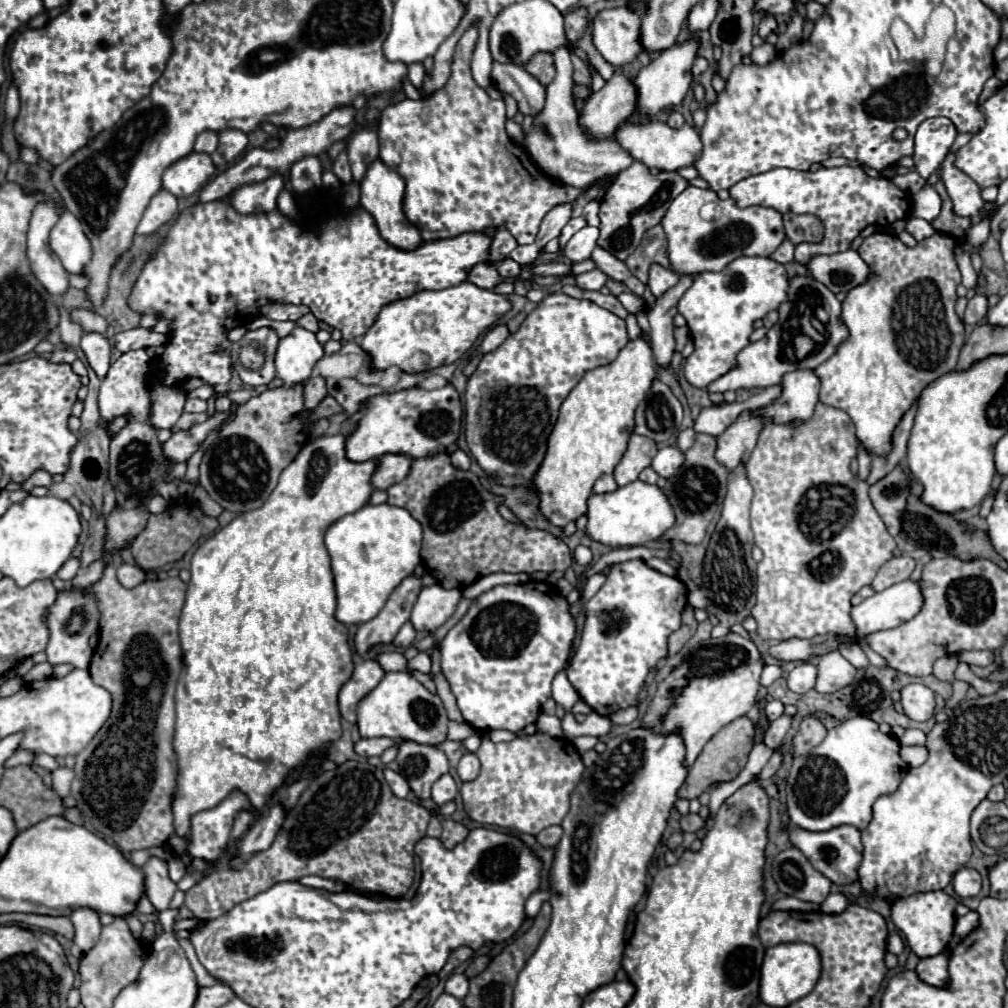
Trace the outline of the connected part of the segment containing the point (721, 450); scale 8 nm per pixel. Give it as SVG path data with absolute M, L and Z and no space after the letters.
M751 411L741 413L737 421L723 435L717 437L715 459L719 461L719 465L723 465L727 471L745 465L751 451L755 449L761 429L763 429L763 419L751 417Z

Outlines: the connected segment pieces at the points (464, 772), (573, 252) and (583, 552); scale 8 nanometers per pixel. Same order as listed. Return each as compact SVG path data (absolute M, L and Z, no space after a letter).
M465 753L459 761L459 767L457 767L457 773L461 777L461 781L471 781L479 775L479 759L475 753Z
M583 227L581 231L577 231L571 241L567 243L567 247L563 249L563 253L573 261L573 263L581 263L585 259L591 257L591 251L595 249L599 239L599 227Z
M578 546L574 551L574 559L581 566L587 566L592 562L592 551L585 546Z

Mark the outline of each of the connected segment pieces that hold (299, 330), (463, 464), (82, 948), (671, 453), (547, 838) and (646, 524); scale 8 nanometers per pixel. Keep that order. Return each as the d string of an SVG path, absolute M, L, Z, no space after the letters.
M297 325L287 337L279 341L275 369L285 385L303 383L309 379L311 369L321 357L323 345L315 339L315 333Z
M457 449L457 451L451 455L451 463L453 463L455 469L463 469L463 471L467 471L469 465L471 465L471 459L469 459L467 453L463 453L461 449Z
M89 907L75 909L69 919L75 925L75 939L71 945L71 953L77 959L81 959L97 943L103 925L99 921L99 913L95 909L89 909Z
M663 447L655 457L651 467L659 477L671 477L683 463L683 453L677 447Z
M559 825L555 827L547 827L543 829L539 835L537 835L537 841L543 845L543 847L555 847L555 843L559 841L559 835L563 833L563 829Z
M643 481L629 483L613 493L591 495L587 501L585 533L593 541L611 549L647 545L649 541L655 541L659 535L663 535L663 531L667 531L671 523L675 523L675 515L671 515L671 505L667 503L667 497L657 485L649 485Z

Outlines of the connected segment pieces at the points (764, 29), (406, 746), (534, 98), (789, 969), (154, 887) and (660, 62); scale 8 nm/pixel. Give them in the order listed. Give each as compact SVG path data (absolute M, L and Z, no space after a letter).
M767 13L763 19L761 19L761 23L759 23L759 29L757 29L757 33L759 33L759 37L767 37L771 31L775 31L775 27L777 27L777 21L775 21L775 17L771 15L771 13Z
M413 741L397 743L399 773L409 781L413 793L425 801L431 797L431 785L449 773L449 761L439 747L419 745Z
M495 61L491 81L493 85L497 85L499 91L509 93L517 99L519 111L523 115L537 115L543 109L545 87L535 77L531 77L523 67Z
M781 943L765 951L765 961L761 967L761 989L759 997L765 1005L787 1007L789 1003L809 995L817 985L821 975L821 955L809 943Z
M149 857L147 863L141 867L141 873L145 875L145 893L153 907L159 911L167 909L173 893L177 891L177 885L167 875L167 861Z
M689 37L683 43L675 43L673 47L669 47L667 51L661 51L647 67L643 67L639 71L639 75L633 79L633 83L637 85L637 111L639 113L659 113L667 107L677 107L681 105L683 97L687 95L691 83L693 83L693 73L691 67L697 59L697 51L701 47L699 37Z

